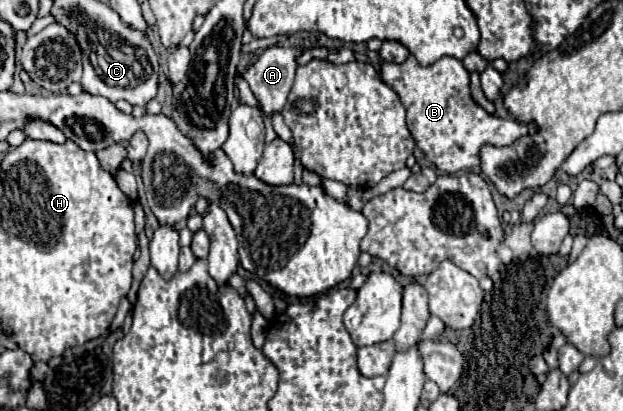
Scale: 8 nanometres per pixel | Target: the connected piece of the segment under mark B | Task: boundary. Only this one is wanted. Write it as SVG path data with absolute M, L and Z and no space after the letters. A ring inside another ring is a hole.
M409 55L401 65L383 63L379 75L401 97L413 139L425 157L443 173L467 171L479 165L477 153L485 143L509 147L527 135L539 133L539 125L535 121L521 123L515 117L499 119L481 109L469 91L469 71L463 67L463 61L455 57L441 57L439 61L423 67L415 55Z

